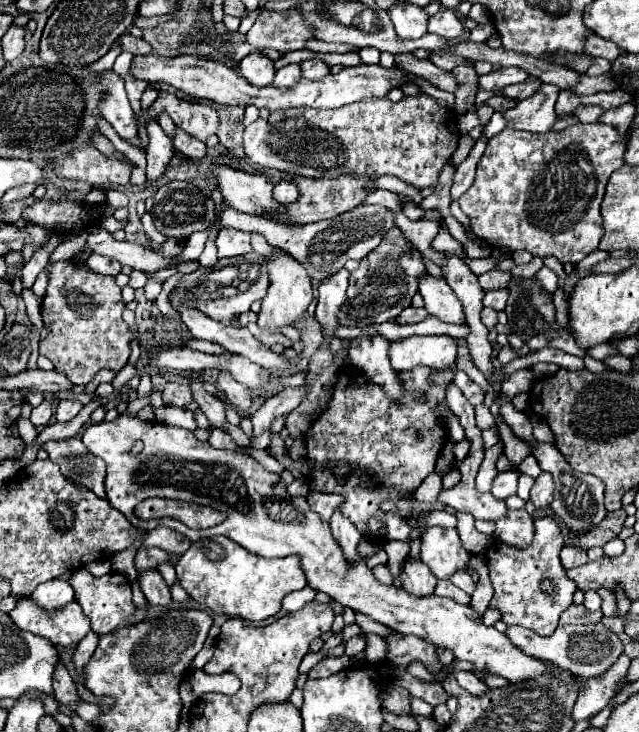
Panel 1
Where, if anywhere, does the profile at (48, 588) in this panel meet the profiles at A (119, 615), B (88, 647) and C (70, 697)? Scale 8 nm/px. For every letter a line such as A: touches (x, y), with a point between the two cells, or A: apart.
A: touches (71, 587)
B: apart
C: apart

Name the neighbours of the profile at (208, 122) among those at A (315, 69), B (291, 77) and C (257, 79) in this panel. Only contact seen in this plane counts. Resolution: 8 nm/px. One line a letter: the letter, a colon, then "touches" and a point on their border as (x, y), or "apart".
A: apart
B: apart
C: apart

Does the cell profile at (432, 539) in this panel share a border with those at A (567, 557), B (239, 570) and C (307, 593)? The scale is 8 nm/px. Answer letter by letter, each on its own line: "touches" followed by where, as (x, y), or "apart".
A: apart
B: apart
C: apart

